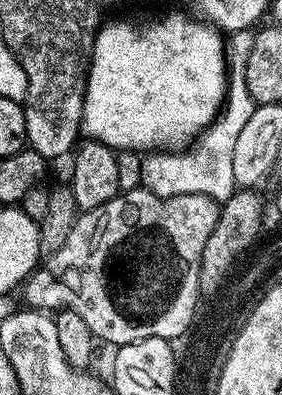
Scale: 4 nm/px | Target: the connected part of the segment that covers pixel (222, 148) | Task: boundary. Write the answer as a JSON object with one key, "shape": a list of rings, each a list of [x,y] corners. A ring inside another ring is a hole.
{"shape":[[[247,30],[235,32],[226,44],[226,67],[228,83],[226,99],[221,113],[206,128],[195,136],[192,143],[181,150],[155,150],[143,155],[141,183],[157,196],[179,196],[180,194],[204,194],[213,200],[224,201],[236,190],[232,178],[232,150],[236,146],[236,137],[240,130],[252,118],[255,110],[254,99],[246,81],[248,50],[252,50],[254,32]]]}

